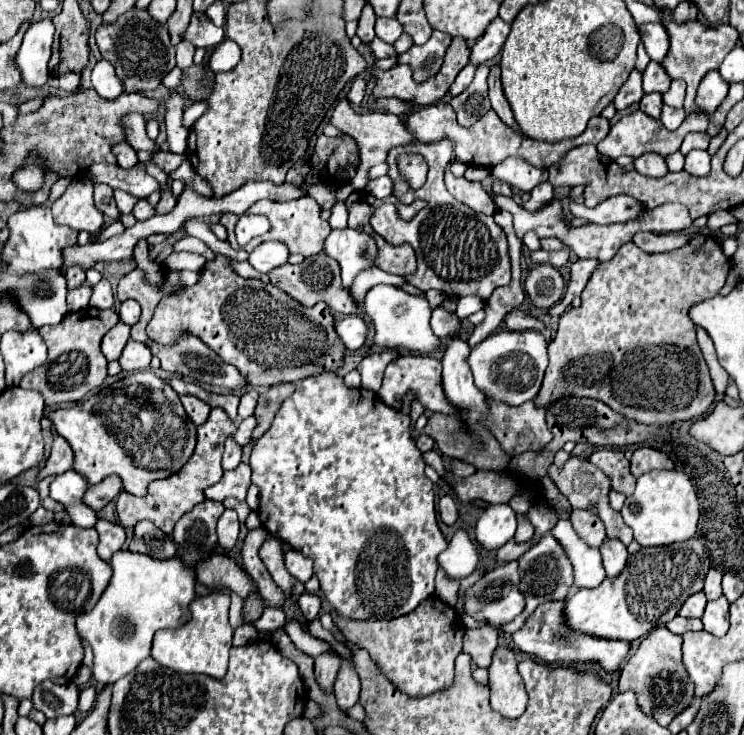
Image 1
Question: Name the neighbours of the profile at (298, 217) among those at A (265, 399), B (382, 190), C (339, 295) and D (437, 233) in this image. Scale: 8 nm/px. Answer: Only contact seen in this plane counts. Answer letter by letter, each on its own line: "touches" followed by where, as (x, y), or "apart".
A: apart
B: apart
C: touches (313, 255)
D: apart

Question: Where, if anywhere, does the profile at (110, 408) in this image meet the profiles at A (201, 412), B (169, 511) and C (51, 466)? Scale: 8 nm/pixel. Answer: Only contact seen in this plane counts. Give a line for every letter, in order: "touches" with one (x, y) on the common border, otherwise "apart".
A: touches (186, 413)
B: touches (168, 475)
C: touches (68, 446)

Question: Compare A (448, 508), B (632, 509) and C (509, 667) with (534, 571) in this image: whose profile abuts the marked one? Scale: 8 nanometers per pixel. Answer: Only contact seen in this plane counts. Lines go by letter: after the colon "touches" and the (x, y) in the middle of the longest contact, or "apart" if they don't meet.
A: apart
B: apart
C: apart

